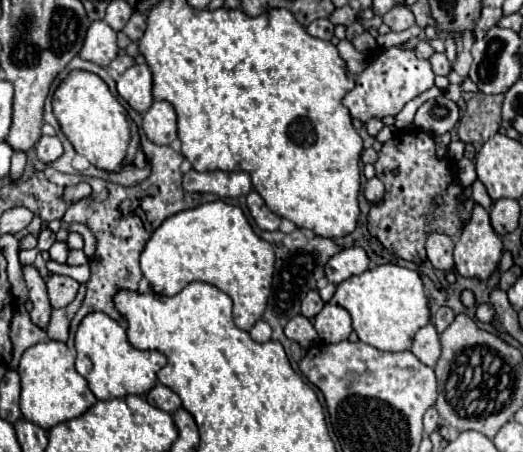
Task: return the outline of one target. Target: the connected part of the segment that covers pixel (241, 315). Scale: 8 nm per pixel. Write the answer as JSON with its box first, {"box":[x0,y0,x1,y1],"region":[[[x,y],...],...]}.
{"box":[140,201,274,331],"region":[[[214,201],[168,217],[148,239],[140,269],[160,295],[176,295],[192,281],[218,287],[234,301],[234,323],[248,331],[262,317],[272,292],[274,247],[254,233],[240,207]]]}

